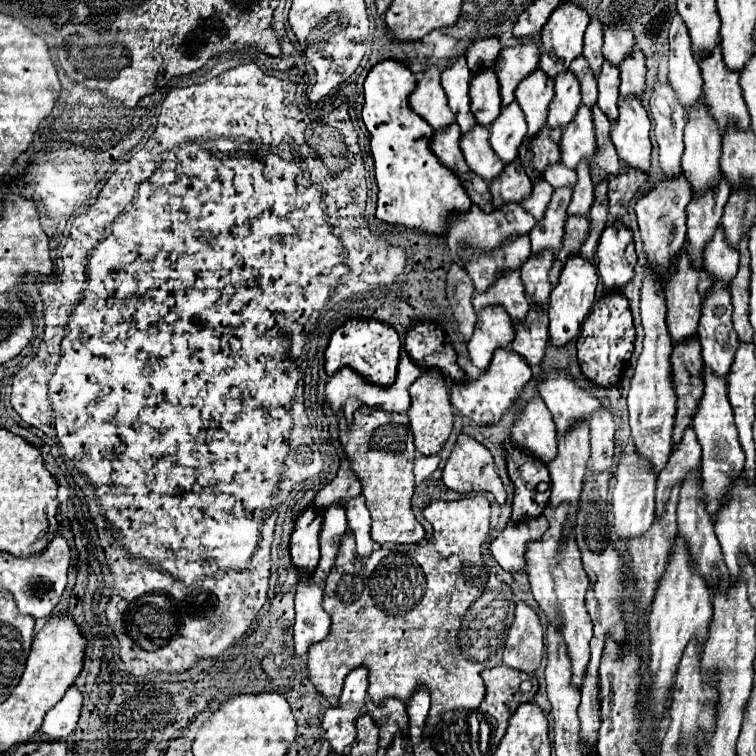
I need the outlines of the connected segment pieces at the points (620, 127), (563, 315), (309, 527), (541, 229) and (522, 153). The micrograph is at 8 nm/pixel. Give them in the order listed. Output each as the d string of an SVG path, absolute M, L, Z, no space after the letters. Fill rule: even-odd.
M619 100L619 118L611 130L611 140L619 158L629 166L649 172L651 142L649 142L649 118L641 100Z
M569 256L569 262L565 264L559 284L551 292L547 316L549 316L549 334L551 334L551 344L555 348L567 346L571 340L575 340L581 332L581 326L585 318L589 316L593 302L595 302L595 290L597 290L597 270L595 264L589 260L583 260L581 256Z
M311 506L297 518L297 524L289 542L291 562L297 574L311 574L319 562L321 522L323 522L323 516L319 512L313 512Z
M559 188L553 192L545 218L539 220L535 228L529 232L533 254L539 254L543 250L553 250L553 252L561 250L569 202L571 202L571 188Z
M545 126L535 138L525 140L519 148L519 160L531 178L537 182L549 164L559 164L561 160L561 128Z

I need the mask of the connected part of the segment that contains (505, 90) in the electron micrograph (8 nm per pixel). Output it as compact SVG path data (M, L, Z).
M523 44L513 48L503 48L495 60L495 74L501 86L503 104L511 104L515 100L517 84L535 72L539 60L539 50L535 44Z

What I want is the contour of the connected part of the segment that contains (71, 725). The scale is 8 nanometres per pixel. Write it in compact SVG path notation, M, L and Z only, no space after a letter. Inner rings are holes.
M69 688L63 700L59 700L47 714L41 726L41 732L47 734L51 740L65 740L77 726L79 710L81 710L83 696L77 688Z

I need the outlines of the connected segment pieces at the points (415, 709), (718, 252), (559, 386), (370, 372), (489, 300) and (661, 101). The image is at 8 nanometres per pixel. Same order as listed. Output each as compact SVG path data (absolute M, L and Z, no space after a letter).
M425 688L415 692L415 696L409 700L407 714L409 714L409 736L411 740L417 740L417 736L421 736L423 732L429 714L429 692Z
M719 226L713 236L713 242L709 242L709 246L705 248L703 270L707 274L711 274L711 278L715 282L721 282L727 286L727 284L731 284L733 276L737 276L737 266L739 266L739 252L733 250L725 242L723 230Z
M547 372L541 378L543 382L539 384L539 396L553 414L559 436L565 436L573 424L589 420L589 416L601 408L601 402L579 388L569 374Z
M349 320L341 328L337 328L331 334L331 342L325 350L325 372L327 376L333 376L333 372L349 366L353 372L357 372L363 380L389 388L397 376L397 364L399 364L399 352L401 352L401 338L399 334L377 320Z
M509 272L497 278L497 282L487 292L475 292L473 306L477 314L487 306L503 306L513 324L525 320L525 316L531 310L531 304L527 302L523 292L523 282L519 278L519 272Z
M655 84L651 96L651 112L655 120L655 138L659 144L659 162L667 180L681 176L685 110L669 84Z

